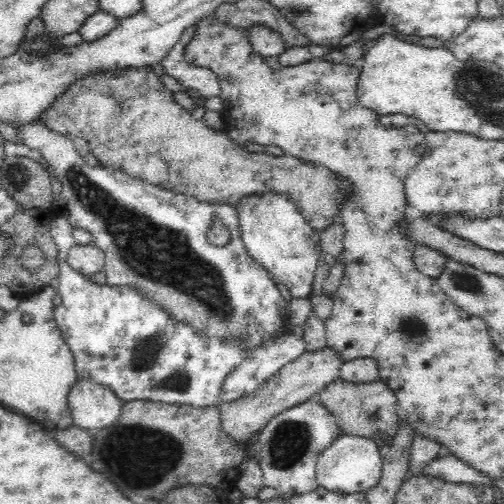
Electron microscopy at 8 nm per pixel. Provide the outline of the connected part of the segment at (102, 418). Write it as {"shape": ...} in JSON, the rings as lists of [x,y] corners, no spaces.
{"shape":[[[90,379],[76,380],[67,396],[73,424],[88,431],[112,426],[120,416],[123,403],[110,387]]]}

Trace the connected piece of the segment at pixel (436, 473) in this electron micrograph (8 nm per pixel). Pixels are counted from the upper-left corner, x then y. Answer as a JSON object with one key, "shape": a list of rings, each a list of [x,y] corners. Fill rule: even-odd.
{"shape":[[[444,452],[430,461],[422,470],[422,475],[438,478],[456,484],[486,484],[492,488],[491,478],[483,476],[478,470],[470,467],[466,462],[454,455]]]}

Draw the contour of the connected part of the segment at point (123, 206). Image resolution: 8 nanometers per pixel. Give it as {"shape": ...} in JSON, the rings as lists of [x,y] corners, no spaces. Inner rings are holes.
{"shape":[[[42,120],[34,126],[18,126],[16,131],[20,144],[30,150],[38,150],[61,183],[62,191],[54,200],[53,207],[60,210],[60,216],[64,216],[73,228],[88,230],[93,244],[104,252],[106,264],[103,271],[109,286],[135,288],[143,298],[159,304],[172,319],[189,324],[204,337],[228,339],[232,335],[242,335],[247,346],[256,346],[272,339],[283,326],[287,302],[269,273],[248,256],[241,240],[240,217],[235,206],[198,201],[196,197],[172,193],[170,189],[160,188],[150,181],[128,176],[120,169],[107,169],[101,165],[92,167],[80,156],[71,140],[49,130]],[[213,222],[225,224],[231,232],[231,240],[223,248],[208,241],[208,229]]]}

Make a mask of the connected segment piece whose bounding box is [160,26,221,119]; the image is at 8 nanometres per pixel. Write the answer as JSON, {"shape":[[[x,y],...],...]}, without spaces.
{"shape":[[[194,26],[185,28],[176,44],[172,46],[160,63],[168,76],[172,76],[180,82],[182,92],[190,96],[194,104],[192,114],[196,119],[200,119],[203,112],[206,111],[204,102],[208,98],[219,96],[221,86],[215,72],[187,62],[185,50],[188,43],[194,38],[194,32],[196,32]]]}

